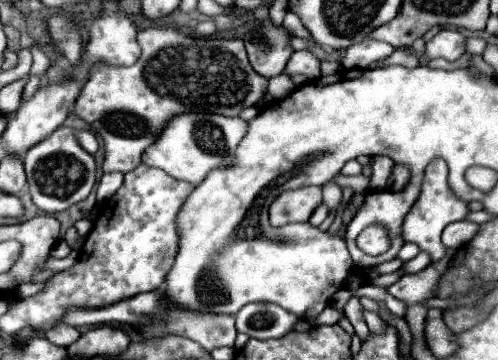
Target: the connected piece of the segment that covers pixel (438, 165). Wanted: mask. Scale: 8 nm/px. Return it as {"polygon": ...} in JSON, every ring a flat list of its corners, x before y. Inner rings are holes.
{"polygon":[[434,160,428,168,426,168,426,176,424,176,424,184,422,184,422,194,416,200,416,204,412,206,412,210,408,212,406,220,404,220,404,240,406,242,414,242,418,244,424,252,428,252,432,256,432,262,440,260,446,252,446,248,442,246,442,242,438,242,442,230,458,220,464,220,470,214,468,202,464,202,462,198,458,198,450,184,448,184,448,170,446,170,446,162,444,160]]}

